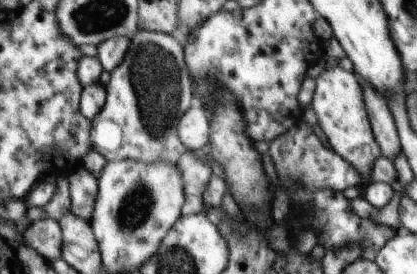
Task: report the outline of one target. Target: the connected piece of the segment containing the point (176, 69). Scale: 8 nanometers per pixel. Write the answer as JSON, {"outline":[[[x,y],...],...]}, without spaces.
{"outline":[[[137,30],[121,64],[110,74],[111,80],[105,85],[105,106],[93,118],[93,150],[111,162],[136,160],[153,164],[167,160],[177,164],[187,152],[177,134],[179,120],[194,99],[182,41],[162,32]]]}

